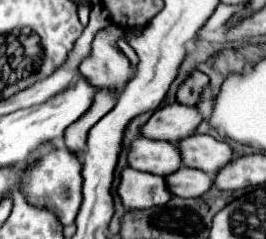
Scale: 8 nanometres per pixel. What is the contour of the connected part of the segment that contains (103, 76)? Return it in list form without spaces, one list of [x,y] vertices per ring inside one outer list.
[[[107,25],[107,27],[99,29],[99,31],[95,33],[93,43],[91,43],[91,53],[89,53],[89,55],[83,59],[83,63],[79,65],[81,77],[87,79],[87,81],[97,89],[97,93],[95,93],[95,97],[93,97],[91,107],[81,115],[81,119],[75,121],[75,123],[73,123],[71,127],[67,127],[67,131],[65,131],[65,137],[63,137],[63,139],[65,139],[65,147],[67,147],[71,153],[75,153],[75,155],[81,155],[81,153],[85,151],[85,141],[87,141],[89,129],[91,129],[103,115],[107,115],[107,111],[113,109],[119,91],[121,91],[123,85],[133,77],[133,69],[131,69],[129,59],[127,59],[125,53],[117,47],[117,41],[119,41],[121,37],[123,37],[123,31],[121,31],[121,27],[117,27],[117,25]]]

